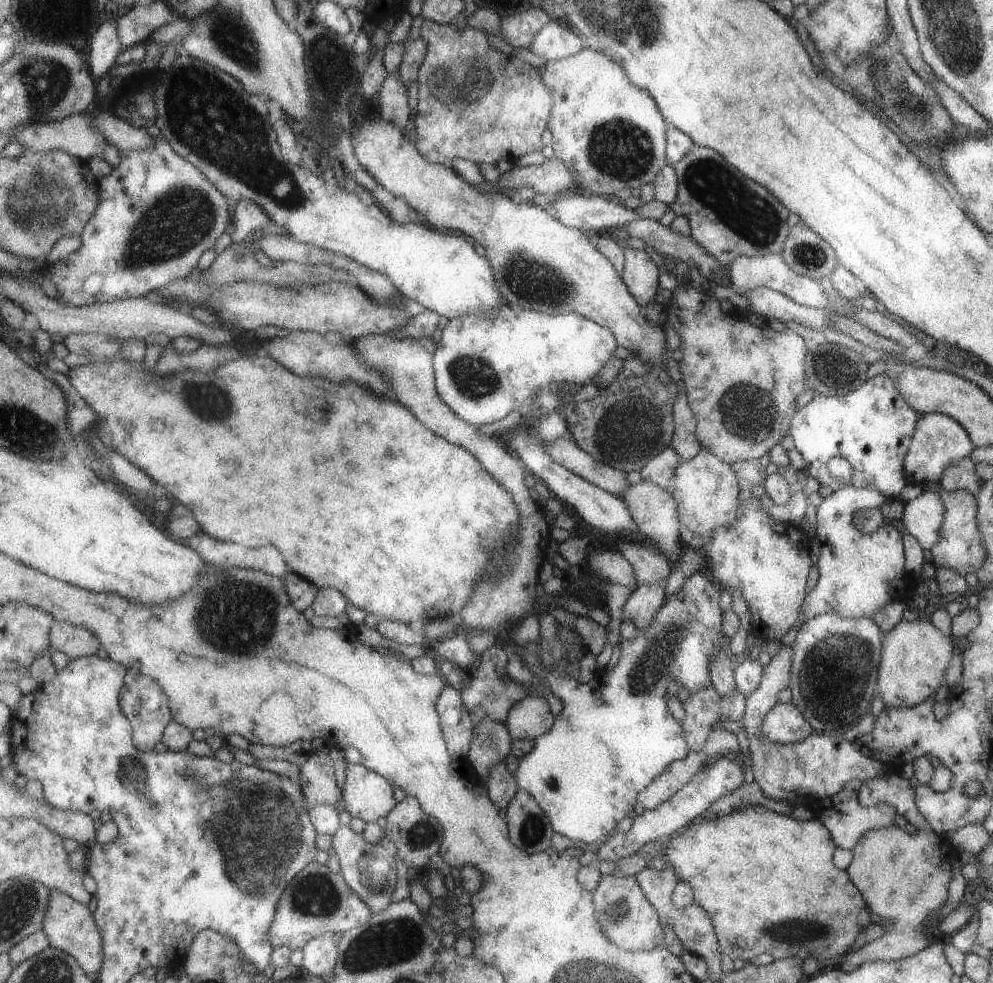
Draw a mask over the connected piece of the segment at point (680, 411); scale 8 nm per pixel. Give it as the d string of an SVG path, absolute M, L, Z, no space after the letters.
M680 390L673 400L673 435L670 446L677 452L682 461L694 458L702 448L696 438L697 420L689 405L687 392Z

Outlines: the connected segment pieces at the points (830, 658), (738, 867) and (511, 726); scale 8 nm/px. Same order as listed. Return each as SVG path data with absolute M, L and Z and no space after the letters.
M820 613L800 625L792 644L791 702L810 723L816 734L841 734L849 725L871 711L871 704L876 696L877 670L881 659L883 631L874 619L868 617L841 617L834 613Z
M754 805L736 809L722 817L696 817L690 826L686 826L682 832L679 832L677 837L672 836L665 846L663 856L669 860L679 880L687 882L692 887L694 904L701 906L710 915L722 956L728 954L734 959L741 958L746 963L758 954L770 954L775 959L796 956L805 959L812 956L812 958L828 960L828 958L846 954L856 940L856 936L875 921L870 919L867 904L861 892L854 886L850 875L845 870L834 866L833 849L836 847L828 829L818 819L798 821L790 816L772 812L763 806Z
M528 694L510 710L504 724L512 740L534 740L550 730L554 719L546 697Z

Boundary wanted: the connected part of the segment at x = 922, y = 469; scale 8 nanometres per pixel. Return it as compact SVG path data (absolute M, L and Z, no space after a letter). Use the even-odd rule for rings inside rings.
M942 413L920 415L903 462L907 494L920 490L921 485L926 483L938 484L944 471L956 461L970 456L974 447L964 427L952 417Z

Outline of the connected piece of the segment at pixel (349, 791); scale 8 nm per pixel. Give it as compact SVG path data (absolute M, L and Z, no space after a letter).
M363 762L348 763L343 798L352 816L366 823L387 817L395 808L396 786L385 776L370 770Z

